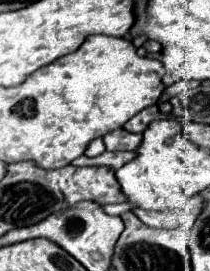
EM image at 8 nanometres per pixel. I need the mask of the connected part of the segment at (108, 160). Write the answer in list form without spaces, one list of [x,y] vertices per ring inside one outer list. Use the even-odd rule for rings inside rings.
[[[103,152],[101,156],[95,156],[95,158],[79,156],[73,164],[75,166],[107,166],[107,168],[119,170],[123,164],[131,162],[135,156],[137,156],[135,152]]]

